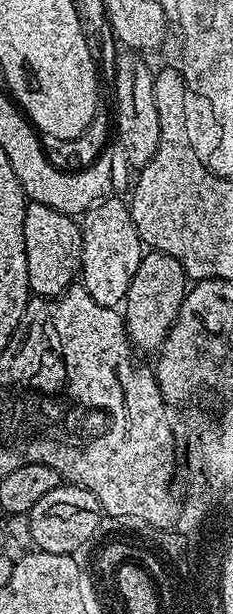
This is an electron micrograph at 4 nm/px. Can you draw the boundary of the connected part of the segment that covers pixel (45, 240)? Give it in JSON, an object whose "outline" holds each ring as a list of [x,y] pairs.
{"outline":[[[30,201],[24,215],[24,247],[28,259],[28,283],[34,297],[61,297],[75,284],[82,268],[82,230],[71,214]]]}

